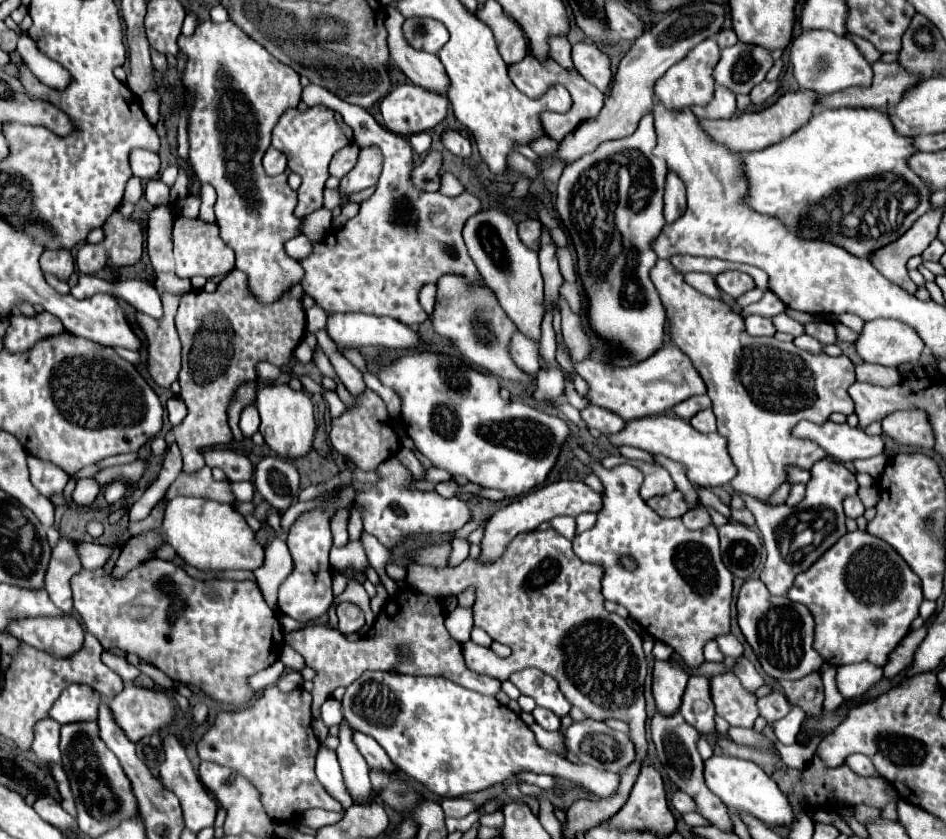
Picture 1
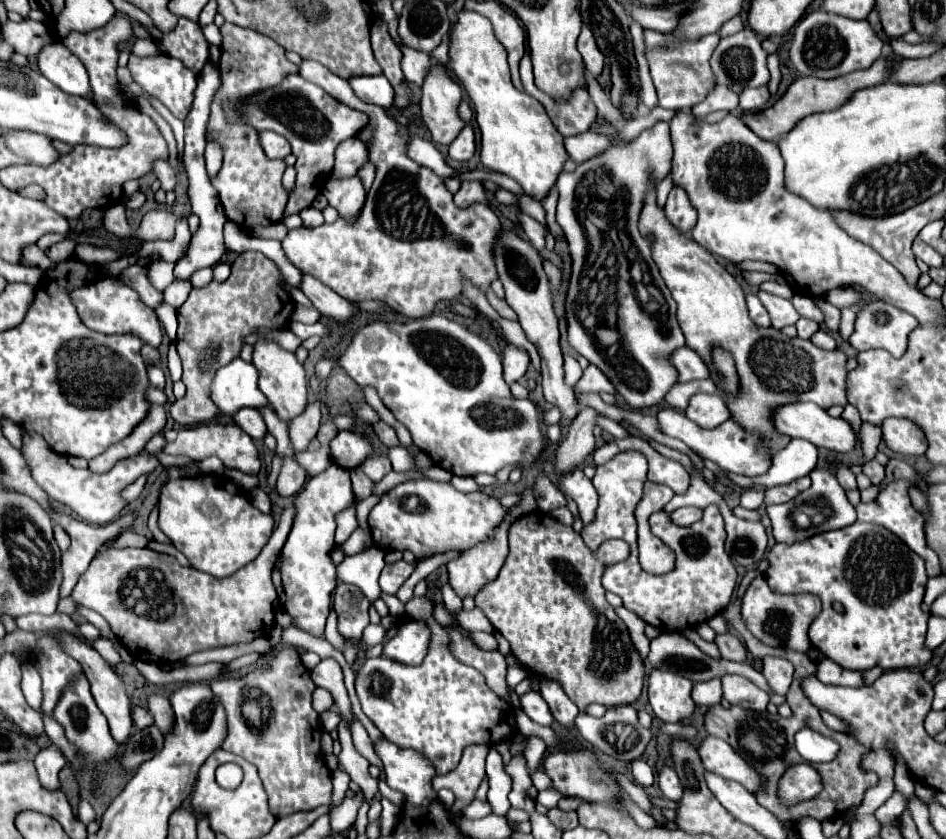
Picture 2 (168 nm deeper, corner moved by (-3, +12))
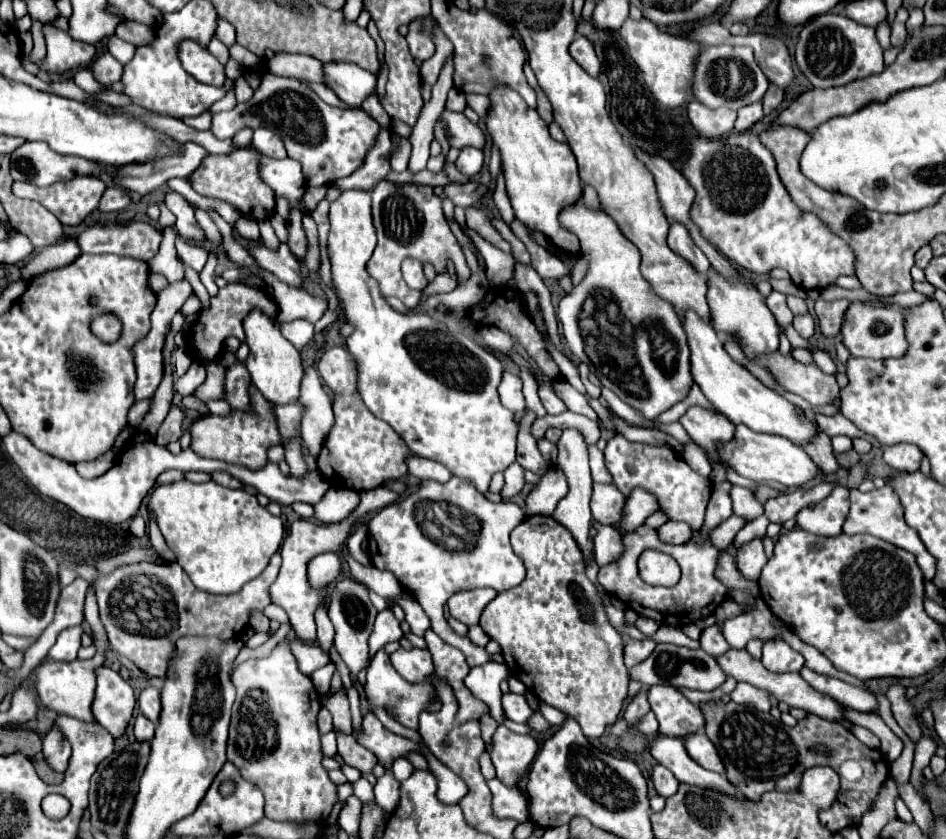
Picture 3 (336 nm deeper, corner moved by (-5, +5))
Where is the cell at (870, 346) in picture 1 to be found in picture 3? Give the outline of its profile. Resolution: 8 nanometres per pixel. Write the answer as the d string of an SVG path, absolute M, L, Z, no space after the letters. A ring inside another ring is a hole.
M862 302L850 304L840 336L842 336L842 342L850 350L852 356L868 356L868 358L884 360L884 358L902 358L908 350L904 314L900 310L870 308Z

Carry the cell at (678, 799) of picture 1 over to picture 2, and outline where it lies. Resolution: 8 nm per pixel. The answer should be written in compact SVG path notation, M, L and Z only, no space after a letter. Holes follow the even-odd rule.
M662 767L660 773L658 773L658 781L660 781L660 789L662 789L662 795L666 799L672 799L672 801L678 801L682 797L682 785L678 781L678 775L672 767Z

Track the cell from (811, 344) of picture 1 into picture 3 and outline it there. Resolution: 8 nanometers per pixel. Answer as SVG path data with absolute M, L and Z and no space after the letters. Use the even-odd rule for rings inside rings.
M810 314L794 316L794 328L802 338L812 338L812 334L814 334L814 318Z

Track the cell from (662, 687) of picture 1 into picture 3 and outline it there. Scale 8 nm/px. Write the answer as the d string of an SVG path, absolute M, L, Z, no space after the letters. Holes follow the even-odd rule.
M658 684L648 690L648 702L660 722L660 734L682 738L704 728L702 712L682 692L668 684Z

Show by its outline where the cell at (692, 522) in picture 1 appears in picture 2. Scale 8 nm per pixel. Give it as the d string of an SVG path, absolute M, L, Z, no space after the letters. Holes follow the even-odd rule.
M682 507L682 509L676 509L672 515L670 515L672 523L680 525L680 527L688 527L692 523L696 523L698 519L702 519L702 509L698 507Z

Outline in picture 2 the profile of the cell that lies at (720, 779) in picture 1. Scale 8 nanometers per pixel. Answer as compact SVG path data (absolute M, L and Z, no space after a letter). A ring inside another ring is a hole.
M708 735L700 741L698 755L708 771L738 781L752 793L762 789L762 777L726 741Z

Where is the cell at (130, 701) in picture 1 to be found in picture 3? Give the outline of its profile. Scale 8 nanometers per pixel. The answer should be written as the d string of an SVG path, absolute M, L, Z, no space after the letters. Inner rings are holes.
M138 714L136 716L136 722L134 722L134 736L136 740L152 740L152 734L154 734L154 724L144 716L144 714Z

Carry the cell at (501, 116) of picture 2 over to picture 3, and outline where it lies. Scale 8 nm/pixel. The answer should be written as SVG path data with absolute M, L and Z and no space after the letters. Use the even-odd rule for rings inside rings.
M494 86L488 94L488 100L490 100L490 110L486 116L486 128L492 138L492 144L498 146L498 150L500 150L502 172L506 178L506 192L508 192L508 198L510 198L516 218L522 224L526 224L528 228L544 232L550 238L550 242L554 242L558 248L562 248L562 252L576 256L578 254L578 238L558 224L560 210L566 204L576 202L582 194L582 184L578 178L578 164L576 164L576 158L574 158L570 146L556 142L550 136L546 122L538 116L538 112L534 108L528 108L528 104L520 98L520 94L516 94L516 90L512 90L512 88L508 90L508 86Z

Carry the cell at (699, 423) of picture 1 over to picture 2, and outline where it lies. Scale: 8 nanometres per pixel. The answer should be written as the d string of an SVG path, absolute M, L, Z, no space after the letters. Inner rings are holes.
M696 393L690 399L684 415L700 427L714 429L722 425L726 419L730 419L730 409L718 393Z

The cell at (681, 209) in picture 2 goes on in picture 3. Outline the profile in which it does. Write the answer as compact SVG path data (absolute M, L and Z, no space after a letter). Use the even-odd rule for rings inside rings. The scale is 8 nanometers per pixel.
M672 222L672 224L670 224L668 246L670 246L676 254L684 256L700 274L708 272L710 260L708 260L706 254L694 244L694 240L692 240L692 236L690 236L690 232L688 232L688 228L686 228L684 224L680 224L680 222Z

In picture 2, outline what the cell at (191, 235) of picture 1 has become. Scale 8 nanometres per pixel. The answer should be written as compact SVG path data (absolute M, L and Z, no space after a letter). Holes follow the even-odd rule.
M162 259L147 264L148 277L156 289L163 292L173 281L173 270L176 262L167 262Z

